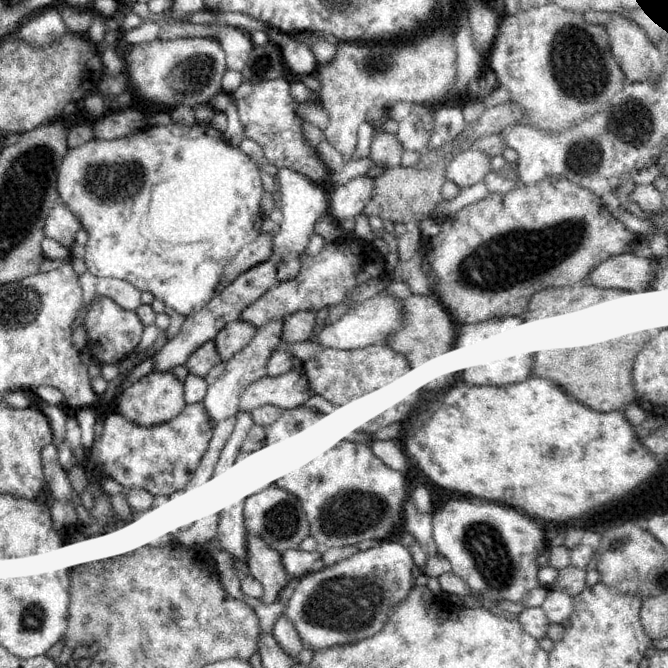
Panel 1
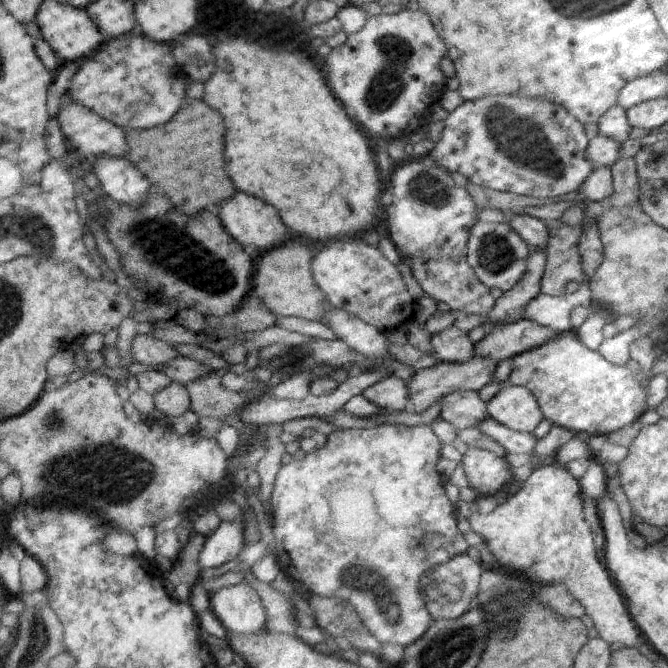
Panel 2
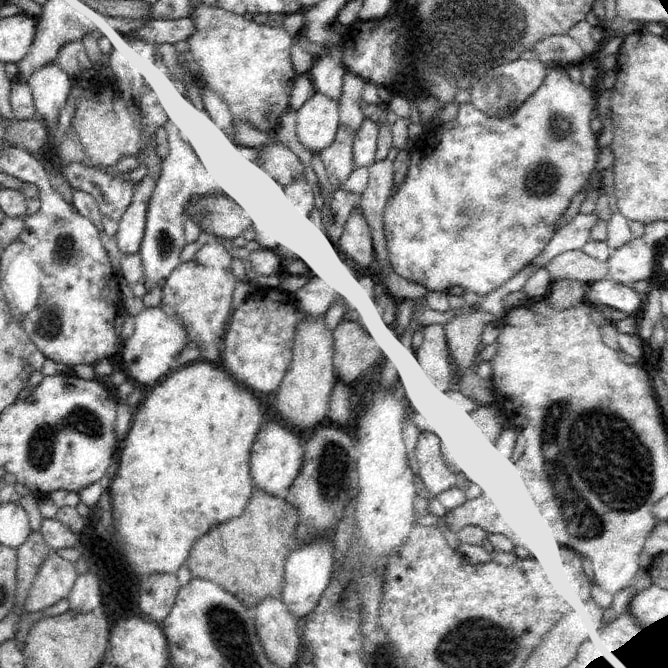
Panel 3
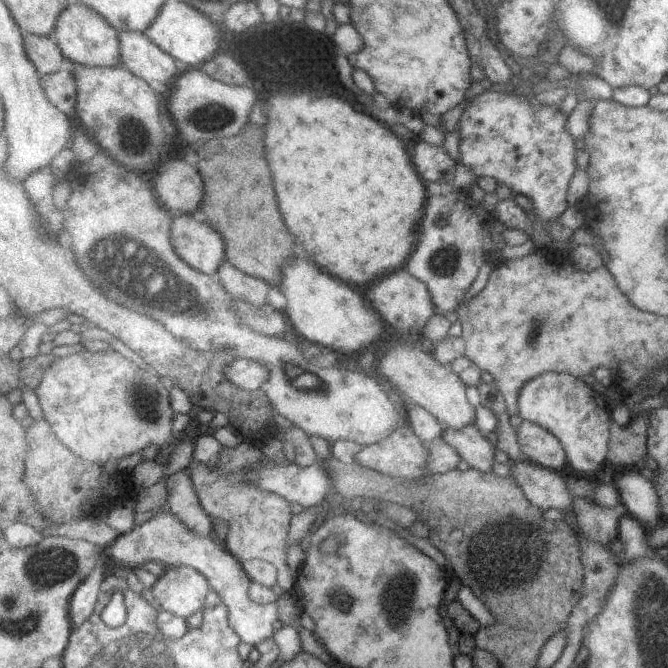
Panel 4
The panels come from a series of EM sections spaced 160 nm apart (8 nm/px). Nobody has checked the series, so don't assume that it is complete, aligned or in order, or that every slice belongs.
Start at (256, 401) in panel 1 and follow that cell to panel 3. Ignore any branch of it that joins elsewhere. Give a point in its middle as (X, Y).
(298, 198)

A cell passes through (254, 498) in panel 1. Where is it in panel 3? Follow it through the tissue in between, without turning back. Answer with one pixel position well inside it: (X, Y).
(182, 176)

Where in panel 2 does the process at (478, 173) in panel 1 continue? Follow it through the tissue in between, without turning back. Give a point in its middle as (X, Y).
(149, 351)

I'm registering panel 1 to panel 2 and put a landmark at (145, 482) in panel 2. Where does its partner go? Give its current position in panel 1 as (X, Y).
(351, 80)

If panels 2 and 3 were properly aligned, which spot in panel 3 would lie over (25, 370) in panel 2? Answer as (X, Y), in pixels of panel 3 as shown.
(523, 581)

